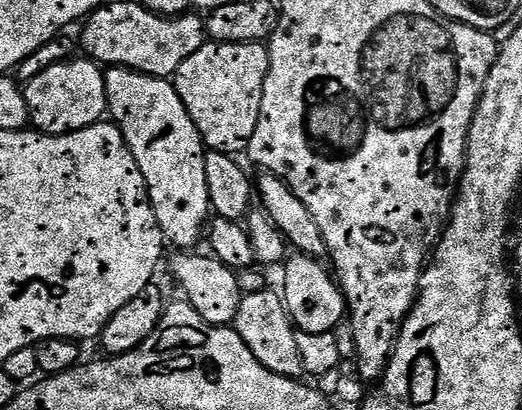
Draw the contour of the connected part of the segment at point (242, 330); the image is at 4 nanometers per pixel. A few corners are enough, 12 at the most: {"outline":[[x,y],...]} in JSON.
{"outline":[[269,288],[243,295],[234,329],[262,368],[300,380],[297,329]]}

